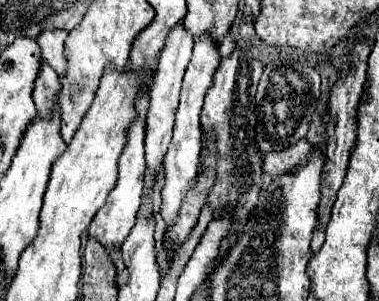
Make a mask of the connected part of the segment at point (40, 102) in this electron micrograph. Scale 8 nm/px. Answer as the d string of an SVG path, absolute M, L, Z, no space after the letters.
M43 63L39 77L35 81L35 89L33 89L33 99L35 99L35 105L37 105L39 117L43 117L43 119L51 117L53 109L57 107L59 91L61 91L61 83L59 83L57 73L49 65Z

